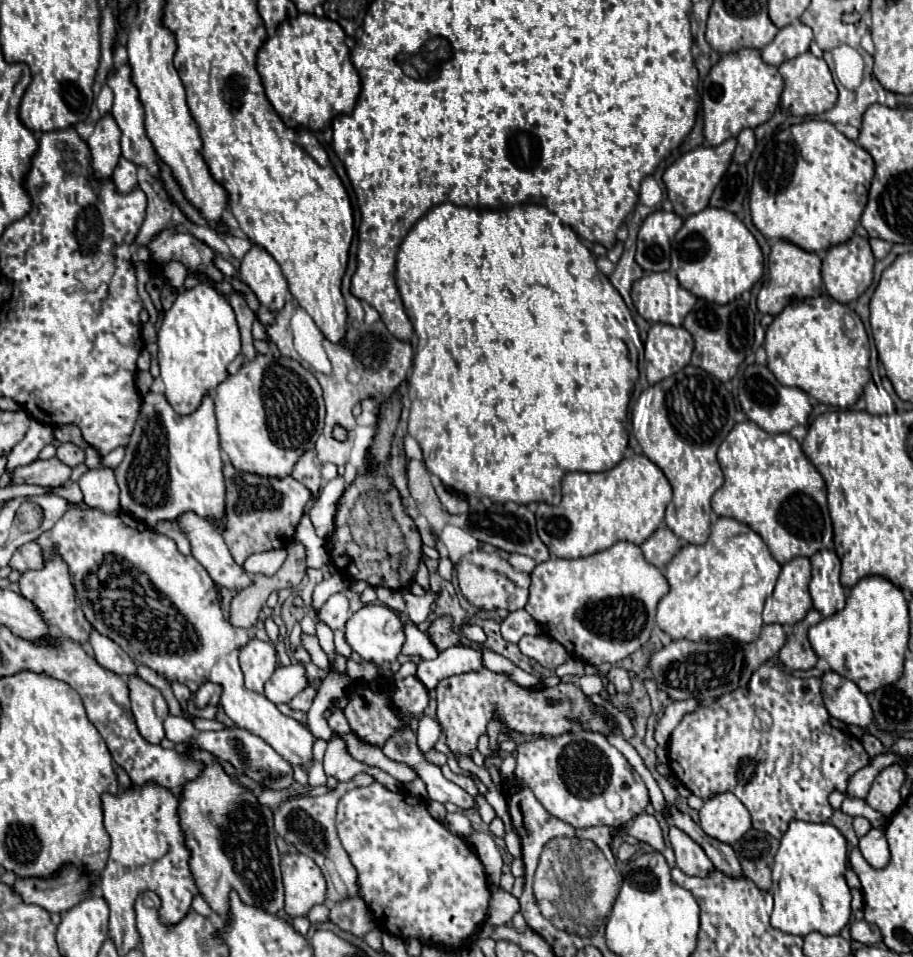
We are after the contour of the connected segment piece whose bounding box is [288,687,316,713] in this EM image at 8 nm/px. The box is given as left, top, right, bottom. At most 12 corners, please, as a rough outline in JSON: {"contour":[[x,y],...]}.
{"contour":[[300,691],[288,705],[294,711],[308,711],[316,691]]}

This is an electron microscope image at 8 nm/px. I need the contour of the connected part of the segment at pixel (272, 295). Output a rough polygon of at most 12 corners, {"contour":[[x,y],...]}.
{"contour":[[258,245],[238,277],[260,305],[280,311],[290,295],[280,265]]}

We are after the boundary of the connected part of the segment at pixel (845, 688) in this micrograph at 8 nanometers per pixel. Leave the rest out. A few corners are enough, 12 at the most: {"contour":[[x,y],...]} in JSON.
{"contour":[[834,671],[822,675],[828,713],[866,729],[872,709],[856,683]]}

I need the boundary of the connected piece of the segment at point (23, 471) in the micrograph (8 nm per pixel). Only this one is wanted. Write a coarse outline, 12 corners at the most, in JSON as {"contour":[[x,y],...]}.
{"contour":[[58,457],[14,471],[12,485],[60,487],[72,475]]}

